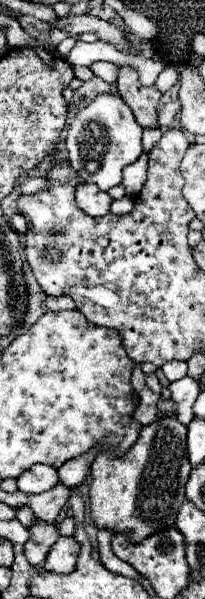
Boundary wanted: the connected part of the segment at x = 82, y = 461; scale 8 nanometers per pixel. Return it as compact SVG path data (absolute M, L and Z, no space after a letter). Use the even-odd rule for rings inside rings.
M92 448L90 452L82 454L80 458L74 458L70 462L66 462L62 468L58 468L60 482L66 488L76 488L78 484L82 484L84 478L90 474L90 462L94 460L96 454L98 454L98 448Z

